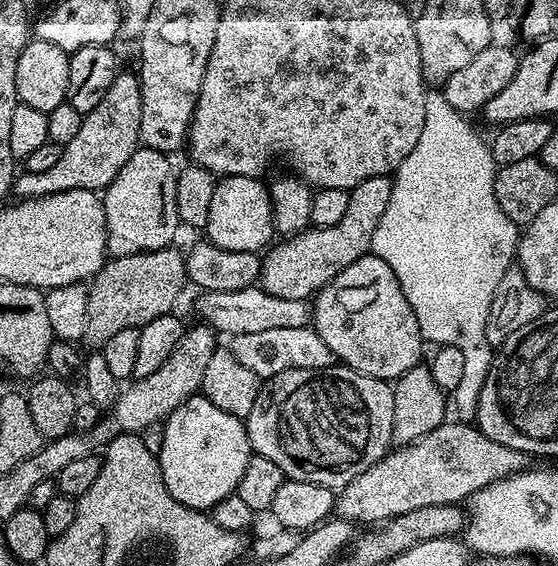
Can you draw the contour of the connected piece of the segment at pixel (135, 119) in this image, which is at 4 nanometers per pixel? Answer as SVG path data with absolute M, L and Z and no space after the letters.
M120 71L113 86L109 86L109 94L84 115L81 130L77 130L73 142L63 145L59 161L50 170L45 170L45 190L49 190L49 194L78 188L99 192L109 187L121 166L125 166L135 149L140 147L142 105L138 75L134 71Z

